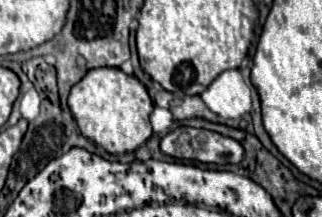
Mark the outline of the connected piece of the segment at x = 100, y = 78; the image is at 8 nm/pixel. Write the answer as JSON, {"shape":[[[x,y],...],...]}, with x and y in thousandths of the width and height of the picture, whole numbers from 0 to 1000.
{"shape":[[[292,313],[224,396],[211,488],[248,608],[342,710],[410,700],[472,627],[466,516],[478,498],[453,396],[373,313]]]}

